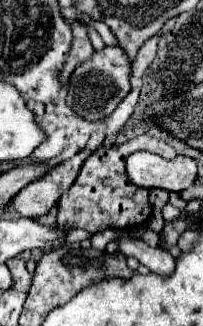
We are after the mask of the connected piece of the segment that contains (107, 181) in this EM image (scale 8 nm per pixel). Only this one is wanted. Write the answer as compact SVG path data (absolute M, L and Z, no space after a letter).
M136 136L124 144L118 146L100 146L94 150L86 162L80 168L80 174L76 182L70 186L70 190L58 200L58 226L60 228L82 228L90 234L102 232L106 228L128 228L134 224L148 222L152 214L152 206L148 202L148 190L134 186L126 172L124 164L130 154L136 150L146 150L146 152L158 152L164 158L176 158L178 152L164 140L154 138L154 136Z

